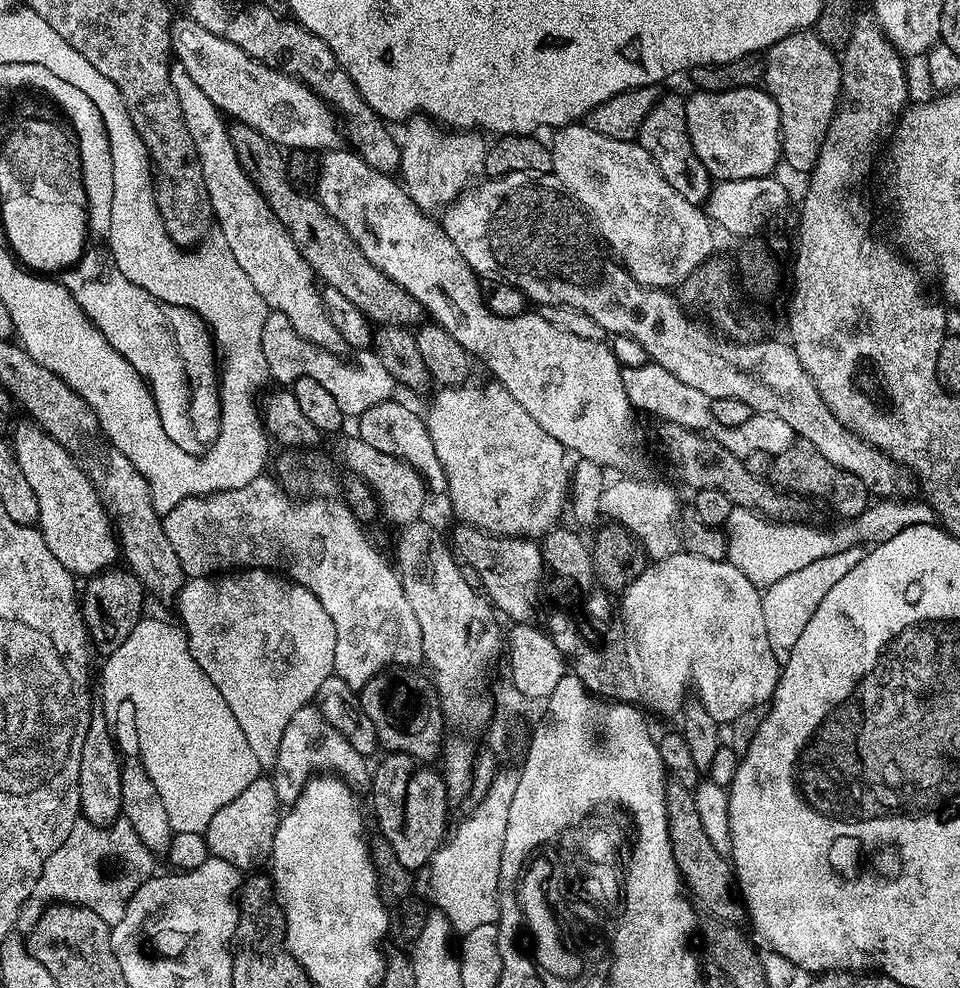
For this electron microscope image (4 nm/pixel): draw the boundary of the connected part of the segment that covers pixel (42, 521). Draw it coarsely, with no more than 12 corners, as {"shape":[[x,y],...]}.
{"shape":[[39,424],[10,443],[50,554],[77,578],[121,555],[91,475]]}

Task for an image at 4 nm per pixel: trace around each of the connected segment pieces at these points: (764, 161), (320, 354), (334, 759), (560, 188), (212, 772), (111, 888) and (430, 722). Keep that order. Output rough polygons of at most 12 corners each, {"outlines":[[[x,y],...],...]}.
{"outlines":[[[763,87],[693,91],[694,154],[717,181],[771,176],[780,119]],[[269,311],[262,354],[280,386],[314,378],[345,417],[393,399],[375,351],[353,364]],[[315,706],[288,721],[270,779],[291,806],[313,774],[367,785],[370,764]],[[558,177],[469,187],[477,277],[548,292],[649,361],[790,422],[873,497],[908,469],[842,426],[791,343],[738,344],[609,255]],[[140,619],[103,707],[134,706],[173,833],[262,771],[183,627]],[[81,818],[46,858],[19,923],[53,902],[109,926],[154,874],[153,852],[120,818]],[[412,666],[359,689],[380,748],[436,762],[446,719]]]}

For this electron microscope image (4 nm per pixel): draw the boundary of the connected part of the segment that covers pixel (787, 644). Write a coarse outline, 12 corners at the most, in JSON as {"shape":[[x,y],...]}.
{"shape":[[859,547],[830,554],[763,589],[770,650],[788,659],[810,614],[846,578]]}

